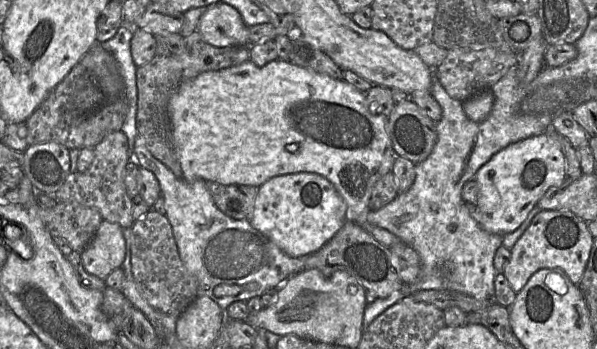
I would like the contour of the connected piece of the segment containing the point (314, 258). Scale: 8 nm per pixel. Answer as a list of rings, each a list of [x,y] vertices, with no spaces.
[[[345,221],[339,231],[317,252],[306,255],[305,270],[317,269],[325,276],[337,271],[352,275],[360,285],[377,298],[386,298],[403,286],[391,264],[390,249],[377,242],[353,222]]]

